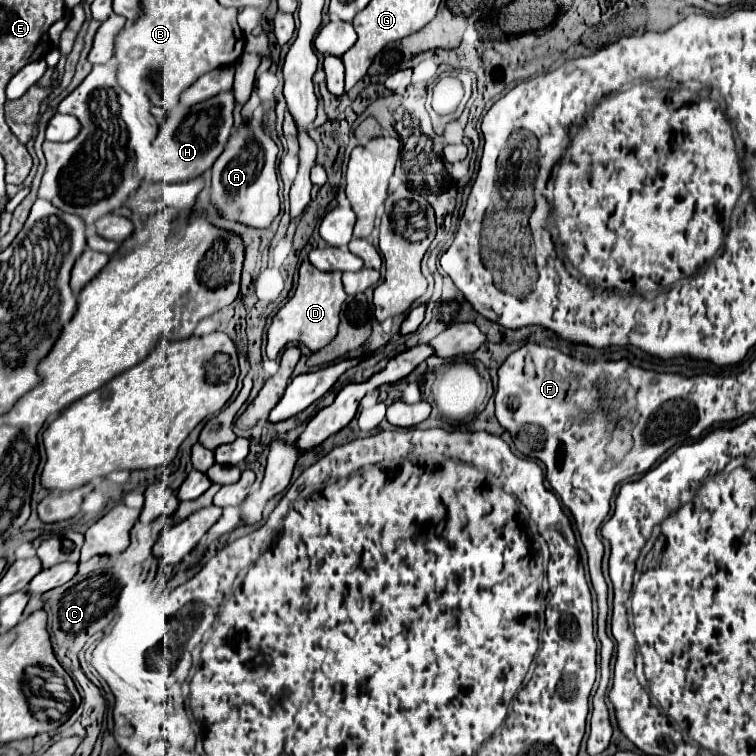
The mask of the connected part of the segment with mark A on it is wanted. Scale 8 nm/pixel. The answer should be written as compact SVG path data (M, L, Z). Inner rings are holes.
M250 121L236 127L222 151L220 159L216 159L212 167L212 203L214 209L228 217L236 219L250 227L268 227L272 219L280 211L278 197L278 173L276 173L278 145L268 135L264 125L252 127Z

